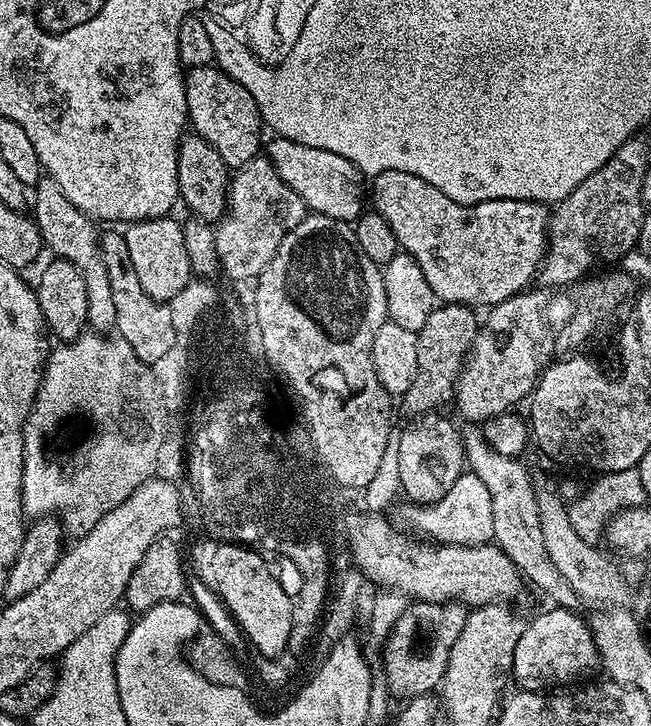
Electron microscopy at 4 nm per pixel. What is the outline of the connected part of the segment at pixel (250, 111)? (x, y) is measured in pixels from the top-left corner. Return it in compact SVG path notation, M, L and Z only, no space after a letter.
M209 66L205 68L188 68L184 78L184 85L186 86L188 123L191 131L206 142L210 142L210 146L214 146L214 150L218 150L218 154L222 154L222 162L226 162L229 169L239 170L261 155L260 128L262 129L262 121L260 111L250 94L250 90L246 90L244 84L234 82L234 78L230 78L219 68Z

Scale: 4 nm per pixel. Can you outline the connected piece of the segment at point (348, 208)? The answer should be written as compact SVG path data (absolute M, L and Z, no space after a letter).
M276 136L272 140L269 146L268 143L266 146L268 159L278 170L283 181L302 198L307 209L317 215L348 223L353 223L357 217L363 215L366 182L363 173L348 158L334 151L306 147L284 137Z

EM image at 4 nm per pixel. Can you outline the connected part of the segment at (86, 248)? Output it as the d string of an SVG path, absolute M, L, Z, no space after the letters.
M42 178L34 185L34 195L30 200L30 215L35 220L40 238L45 249L52 251L57 260L65 260L74 266L86 280L86 310L88 311L88 328L96 334L108 334L116 327L114 314L114 297L110 291L110 278L106 278L106 266L102 263L100 253L101 233L96 232L97 225L92 217L86 215L66 194L62 194L62 186L58 182Z

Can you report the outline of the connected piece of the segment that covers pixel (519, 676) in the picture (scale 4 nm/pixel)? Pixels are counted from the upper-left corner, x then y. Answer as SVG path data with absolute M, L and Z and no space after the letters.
M552 606L549 609L525 623L518 646L514 646L510 676L516 679L515 687L525 692L543 692L567 685L564 684L567 680L576 680L600 664L589 621L582 620L578 612L570 608Z

